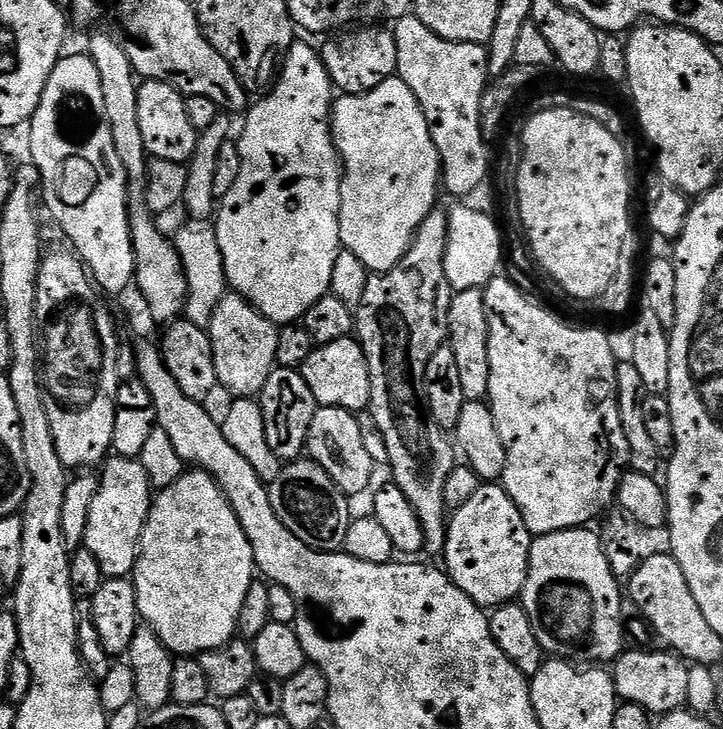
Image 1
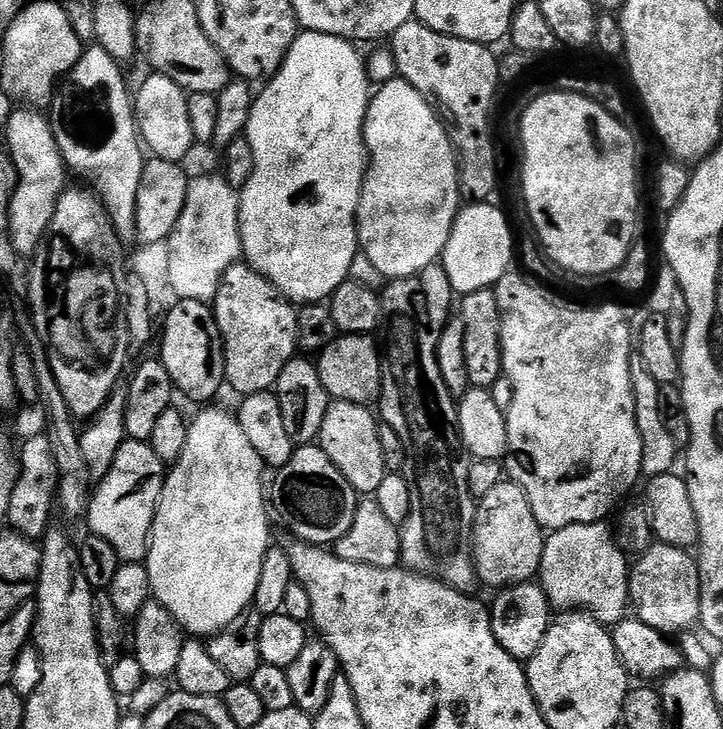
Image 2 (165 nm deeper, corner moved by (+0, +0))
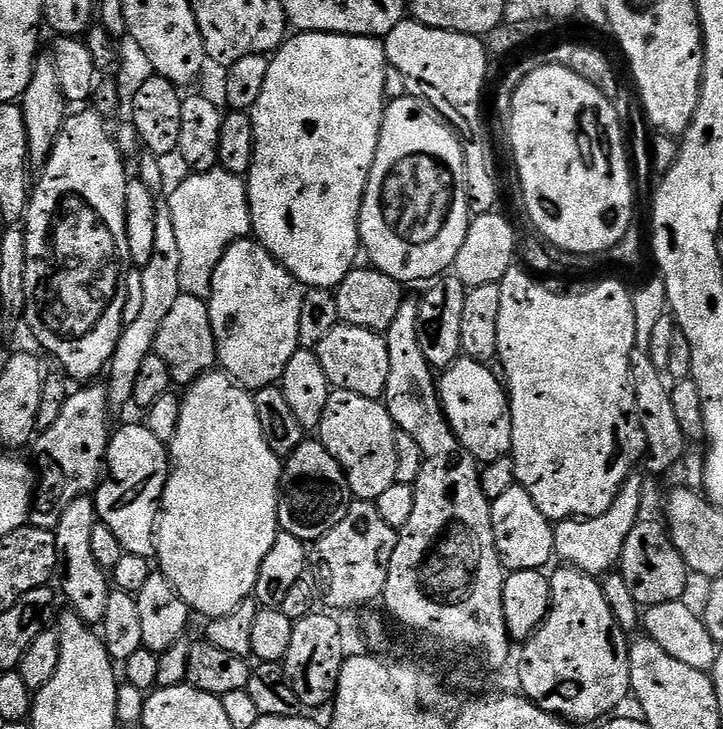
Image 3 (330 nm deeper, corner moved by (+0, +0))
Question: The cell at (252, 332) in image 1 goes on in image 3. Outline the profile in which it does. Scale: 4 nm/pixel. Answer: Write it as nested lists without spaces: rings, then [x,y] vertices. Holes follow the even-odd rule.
[[[252,238],[236,240],[214,270],[212,292],[206,301],[219,367],[249,390],[273,387],[284,376],[286,362],[300,348],[298,317],[303,297],[300,281],[259,242]]]

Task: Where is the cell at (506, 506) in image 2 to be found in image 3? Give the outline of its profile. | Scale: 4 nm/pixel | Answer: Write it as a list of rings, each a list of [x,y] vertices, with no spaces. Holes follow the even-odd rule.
[[[519,486],[506,490],[497,500],[491,501],[492,529],[496,553],[508,572],[518,570],[544,570],[556,556],[556,534],[553,521],[547,520],[534,506],[534,498]]]

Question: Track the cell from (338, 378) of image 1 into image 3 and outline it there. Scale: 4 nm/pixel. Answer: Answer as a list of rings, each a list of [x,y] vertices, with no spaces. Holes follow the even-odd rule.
[[[341,322],[330,330],[330,334],[326,334],[326,338],[322,338],[322,342],[318,342],[314,351],[333,389],[362,394],[362,398],[371,400],[383,397],[390,378],[390,350],[387,339],[381,333]]]

